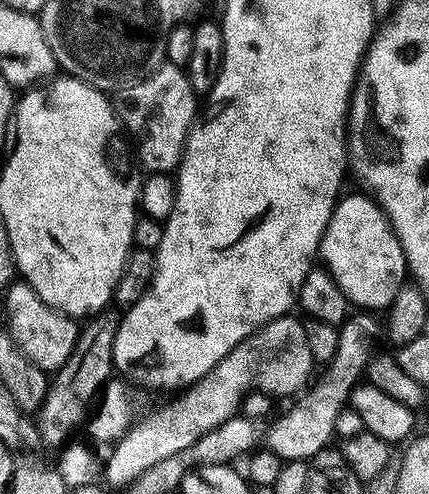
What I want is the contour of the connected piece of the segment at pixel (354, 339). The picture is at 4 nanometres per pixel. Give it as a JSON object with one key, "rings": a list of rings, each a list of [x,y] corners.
{"rings":[[[353,314],[341,325],[337,340],[337,353],[333,356],[333,365],[326,372],[321,382],[316,384],[301,398],[297,405],[281,420],[277,421],[270,432],[263,436],[263,448],[266,452],[279,454],[281,460],[310,462],[321,451],[331,448],[337,436],[337,423],[341,415],[350,407],[353,392],[362,383],[369,364],[375,355],[373,336],[382,335],[383,324],[373,314]]]}

